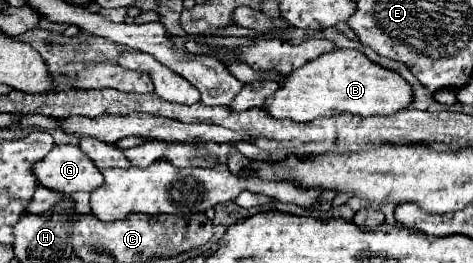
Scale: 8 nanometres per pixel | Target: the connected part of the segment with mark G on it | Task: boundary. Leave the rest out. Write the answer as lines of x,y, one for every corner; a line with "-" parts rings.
56,145
40,163
34,163
34,169
38,183
54,191
92,193
104,183
96,163
78,145

